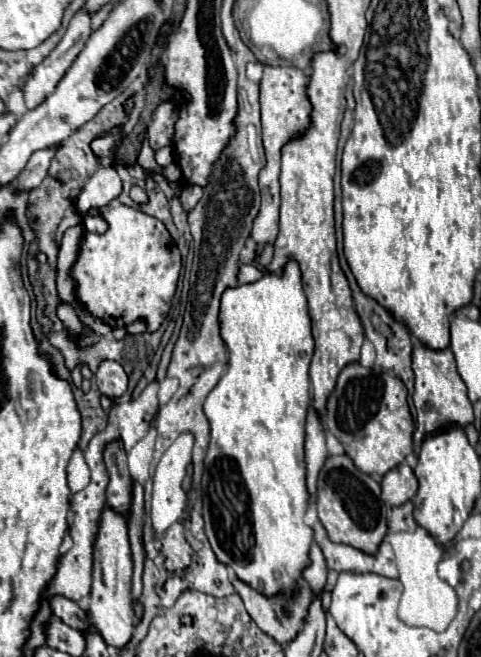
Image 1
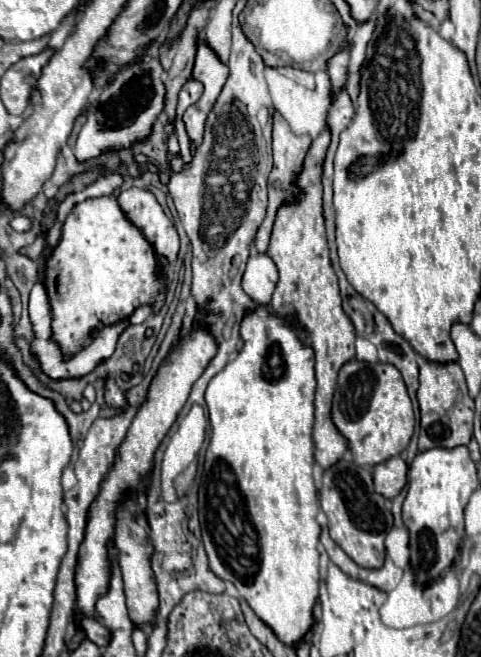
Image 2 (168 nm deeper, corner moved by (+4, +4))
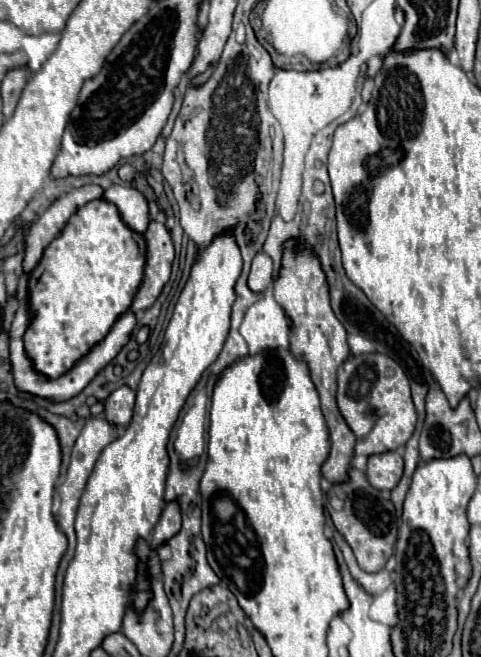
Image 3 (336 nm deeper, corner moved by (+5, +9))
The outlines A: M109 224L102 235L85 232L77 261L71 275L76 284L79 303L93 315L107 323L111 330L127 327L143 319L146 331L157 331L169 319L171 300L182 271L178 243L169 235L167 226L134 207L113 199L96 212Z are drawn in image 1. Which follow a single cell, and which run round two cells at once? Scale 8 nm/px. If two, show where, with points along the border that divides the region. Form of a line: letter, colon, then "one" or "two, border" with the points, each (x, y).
A: one

